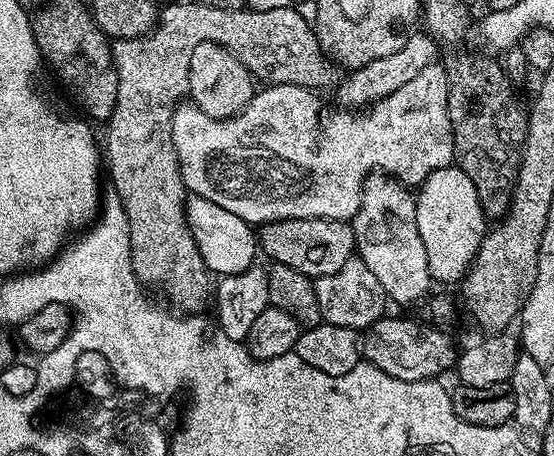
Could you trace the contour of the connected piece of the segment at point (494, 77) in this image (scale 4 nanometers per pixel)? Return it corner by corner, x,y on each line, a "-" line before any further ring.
477,56
478,57
458,57
451,65
448,65
448,76
450,79
450,86
448,87
448,119
450,120
452,135
454,136
456,165
465,171
468,177
472,179
472,184
476,187
476,194
479,195
480,207
483,209
486,217
490,219
501,219
505,217
507,209
510,208
510,198
514,195
514,181
518,178
518,164
522,158
522,144
526,138
526,113
523,112
523,110
513,109
513,107
510,106
510,82
512,81
506,70
503,69
503,66
499,64
493,56

